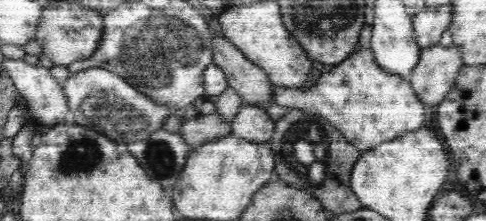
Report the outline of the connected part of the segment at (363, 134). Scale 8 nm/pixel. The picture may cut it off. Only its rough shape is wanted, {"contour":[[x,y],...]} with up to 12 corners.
{"contour":[[350,54],[280,107],[316,111],[361,151],[425,127],[411,83]]}

